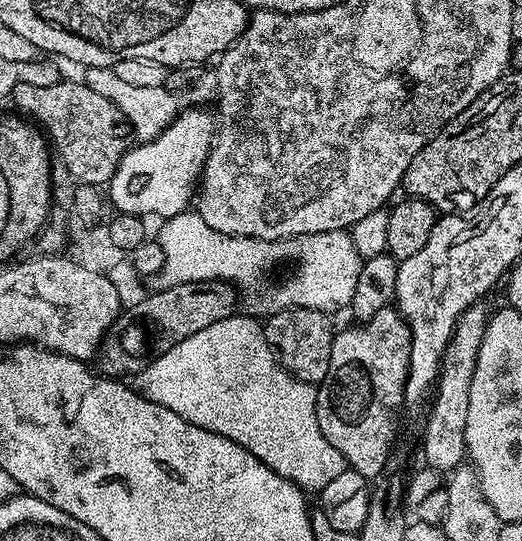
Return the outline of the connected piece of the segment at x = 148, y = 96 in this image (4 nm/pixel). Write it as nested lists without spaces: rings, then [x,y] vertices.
[[[89,66],[84,69],[83,81],[91,87],[93,92],[100,93],[111,103],[117,104],[119,110],[126,116],[128,125],[131,126],[136,139],[139,142],[148,142],[150,138],[155,138],[164,131],[165,127],[171,123],[178,114],[182,113],[185,104],[189,106],[201,106],[205,101],[216,97],[218,90],[216,69],[204,69],[195,84],[182,96],[178,91],[171,91],[166,86],[136,87],[134,84],[126,83],[125,80],[118,79],[114,67]]]

